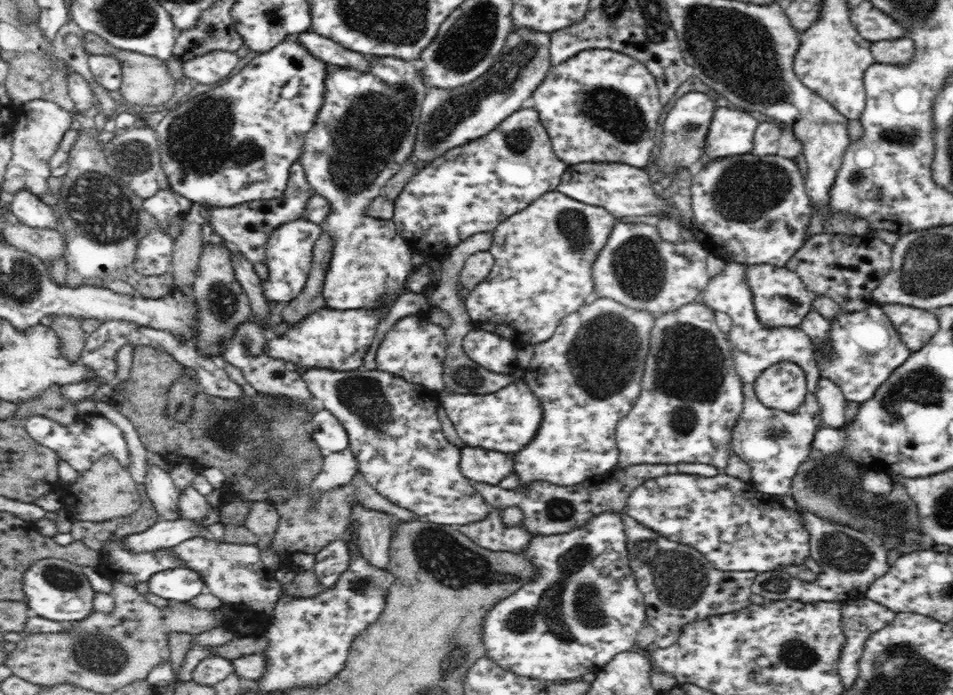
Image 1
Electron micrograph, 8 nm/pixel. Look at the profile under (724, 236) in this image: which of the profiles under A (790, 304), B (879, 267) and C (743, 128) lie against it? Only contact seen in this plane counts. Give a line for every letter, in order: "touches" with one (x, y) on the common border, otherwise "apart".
A: touches (765, 263)
B: touches (794, 251)
C: touches (727, 155)

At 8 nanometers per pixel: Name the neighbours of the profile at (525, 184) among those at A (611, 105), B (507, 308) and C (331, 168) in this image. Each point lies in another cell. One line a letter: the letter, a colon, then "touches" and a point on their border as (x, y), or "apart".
A: touches (549, 137)
B: touches (524, 207)
C: touches (401, 235)

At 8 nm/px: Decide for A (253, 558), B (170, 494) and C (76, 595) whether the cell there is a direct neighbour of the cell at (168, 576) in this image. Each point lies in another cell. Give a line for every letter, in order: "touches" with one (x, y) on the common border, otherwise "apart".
A: touches (197, 574)
B: apart
C: apart

